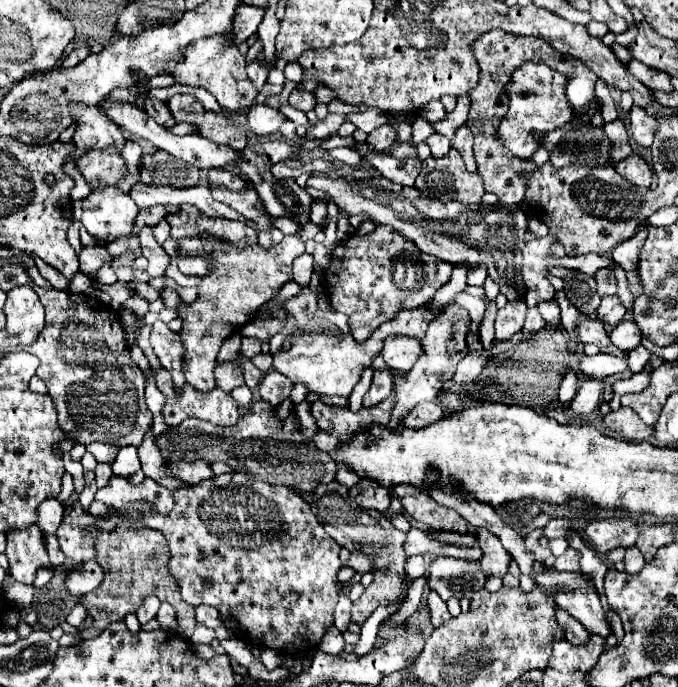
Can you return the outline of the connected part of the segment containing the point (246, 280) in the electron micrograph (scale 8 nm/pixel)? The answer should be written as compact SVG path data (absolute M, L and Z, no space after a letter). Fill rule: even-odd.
M284 236L284 240L270 248L262 250L260 246L252 246L246 250L238 250L232 244L220 244L220 240L180 240L180 256L184 252L194 252L196 248L216 248L214 250L214 266L210 270L210 280L208 286L208 296L200 294L196 302L188 306L188 310L178 308L180 320L184 322L184 328L180 332L180 338L184 340L186 346L186 356L184 356L184 374L186 382L192 384L194 388L208 392L212 390L214 384L214 366L218 358L218 350L222 342L238 332L246 322L250 322L256 316L256 310L270 302L278 290L292 280L292 262L304 254L304 244L298 236ZM218 278L222 284L216 284Z

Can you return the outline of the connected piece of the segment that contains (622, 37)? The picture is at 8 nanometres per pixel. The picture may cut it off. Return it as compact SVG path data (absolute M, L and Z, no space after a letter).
M631 23L628 26L628 31L617 35L615 42L627 48L635 40L637 34L638 27L635 23Z

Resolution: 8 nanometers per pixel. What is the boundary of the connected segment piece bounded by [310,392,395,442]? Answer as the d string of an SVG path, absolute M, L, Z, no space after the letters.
M392 392L389 398L378 405L377 408L360 412L350 412L348 408L336 408L328 406L322 400L316 400L310 406L310 414L316 420L318 428L326 434L336 436L340 442L350 442L356 434L370 432L372 426L386 426L388 424L388 412L392 410L395 402L395 394Z

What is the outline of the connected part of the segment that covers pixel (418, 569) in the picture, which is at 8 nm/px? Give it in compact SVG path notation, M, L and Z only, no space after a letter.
M412 556L406 560L406 578L410 578L410 582L414 582L424 574L426 574L426 564L422 556Z

